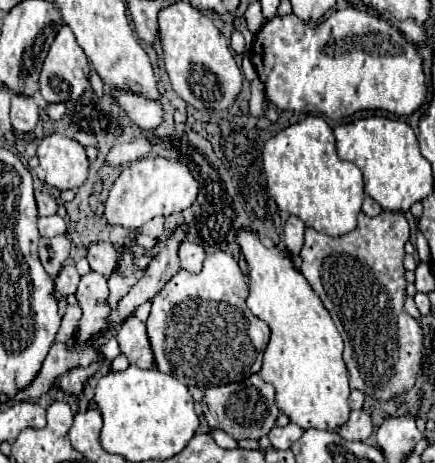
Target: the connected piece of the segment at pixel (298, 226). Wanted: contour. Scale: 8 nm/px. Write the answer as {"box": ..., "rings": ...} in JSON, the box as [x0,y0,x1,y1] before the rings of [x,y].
{"box":[285,216,305,266],"rings":[[[289,216],[285,222],[285,246],[295,260],[295,266],[299,266],[299,250],[303,246],[303,234],[305,234],[305,224],[297,216]]]}

